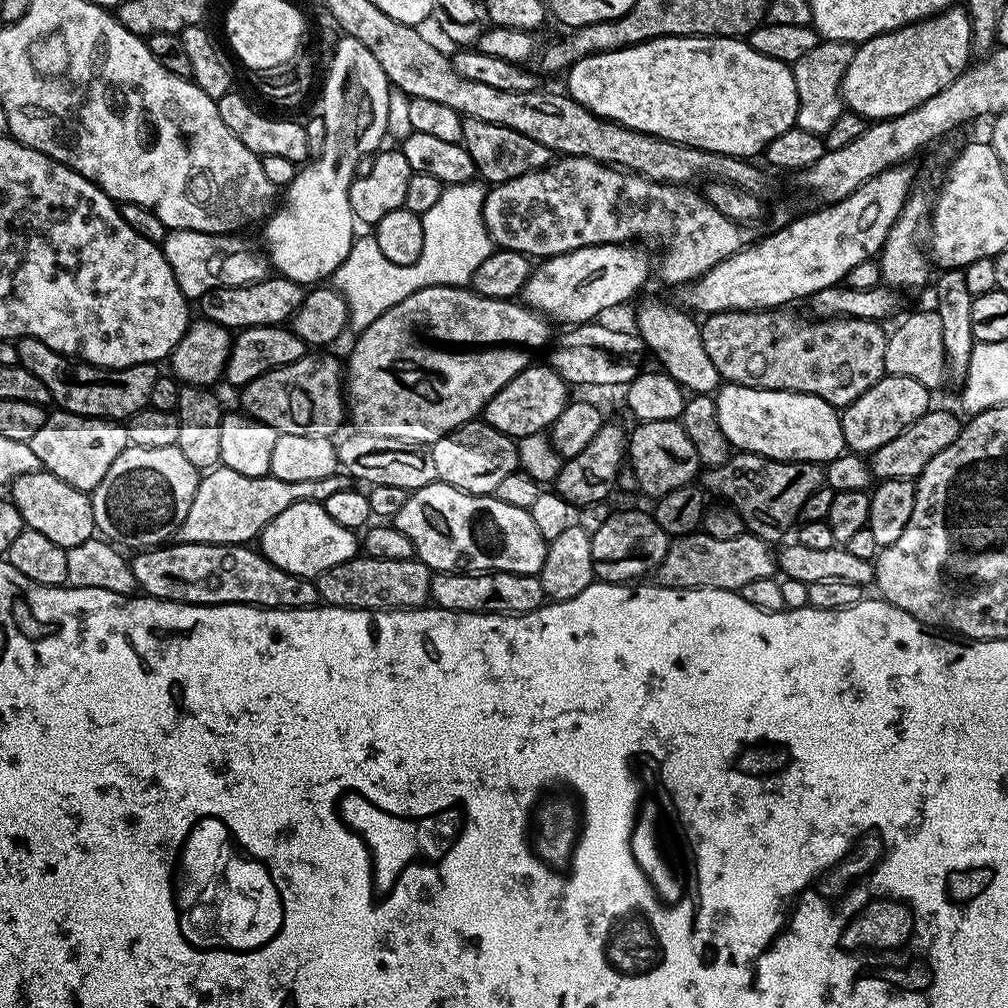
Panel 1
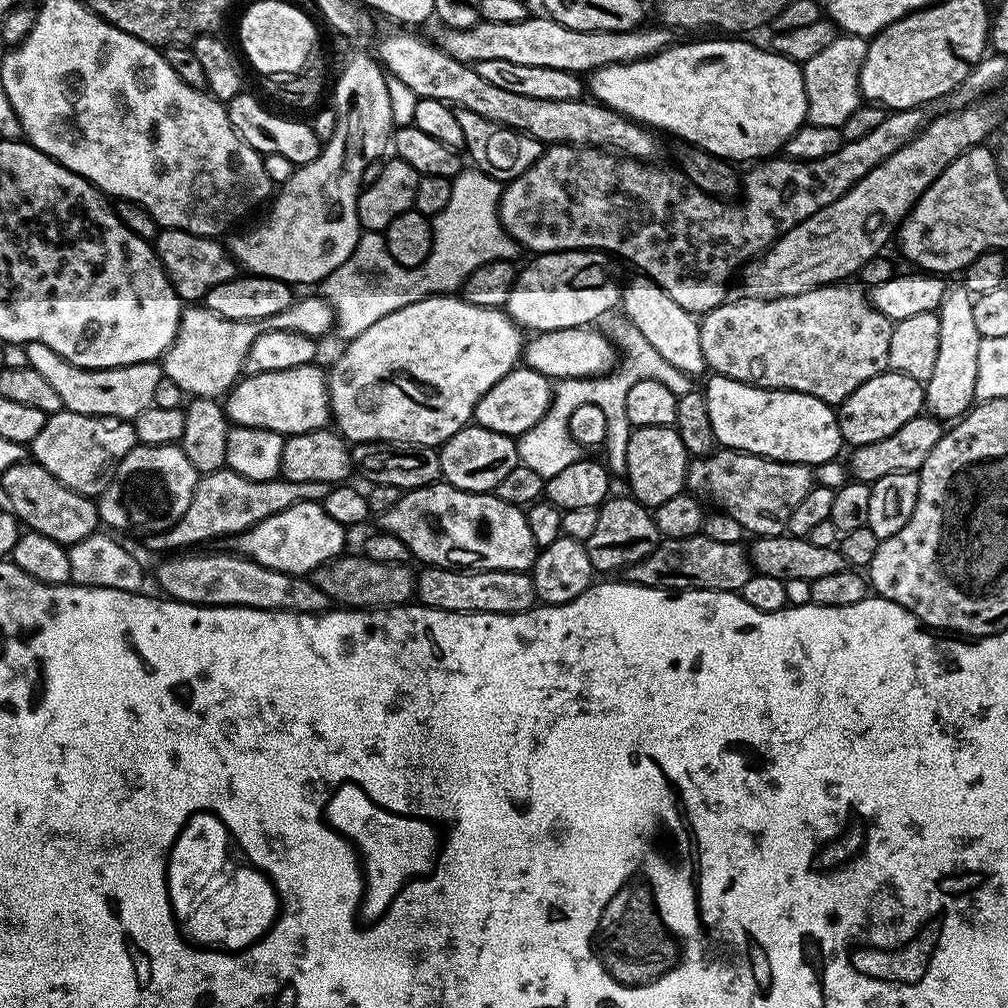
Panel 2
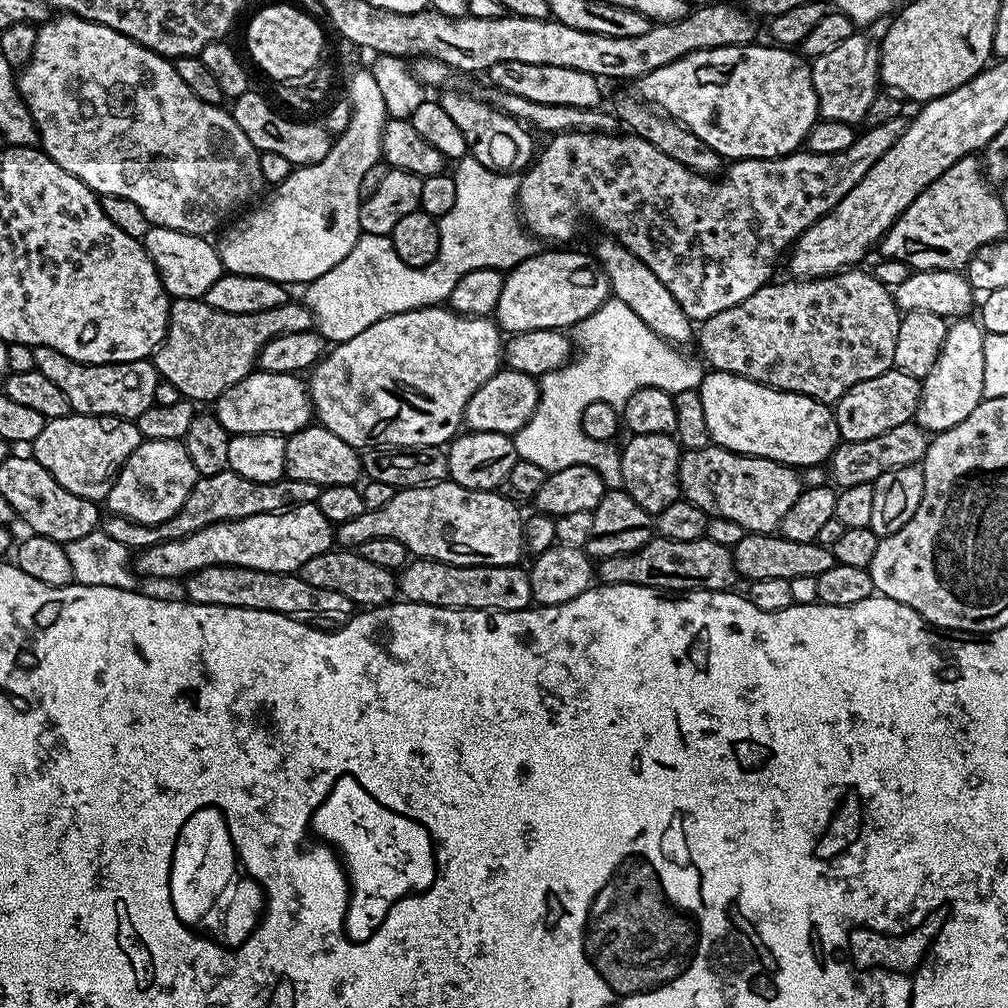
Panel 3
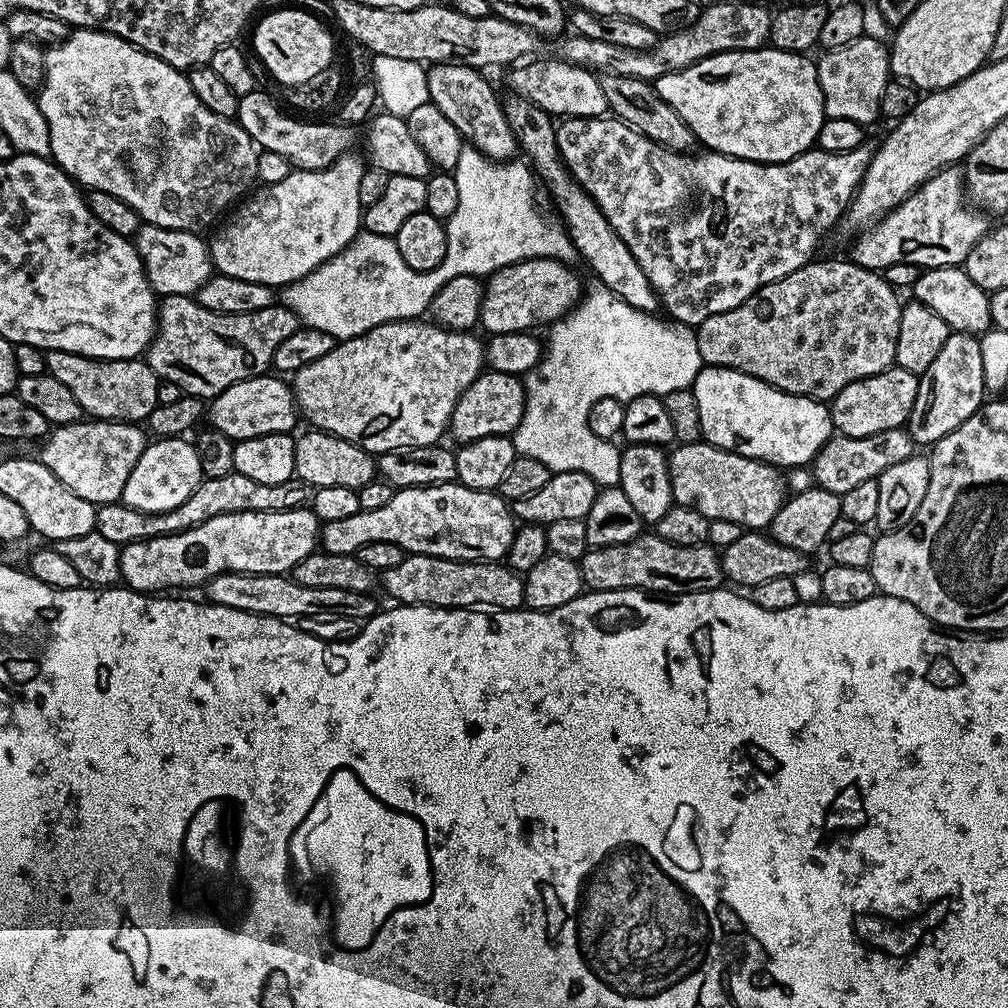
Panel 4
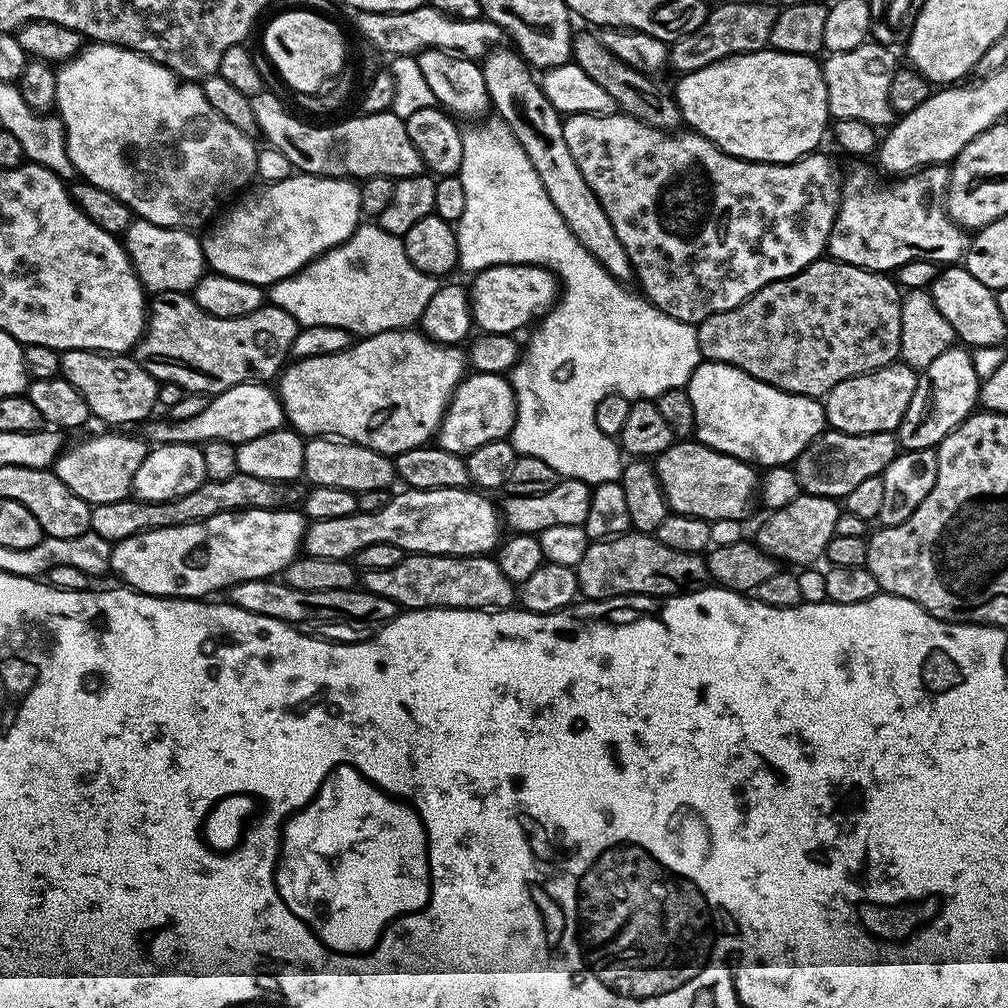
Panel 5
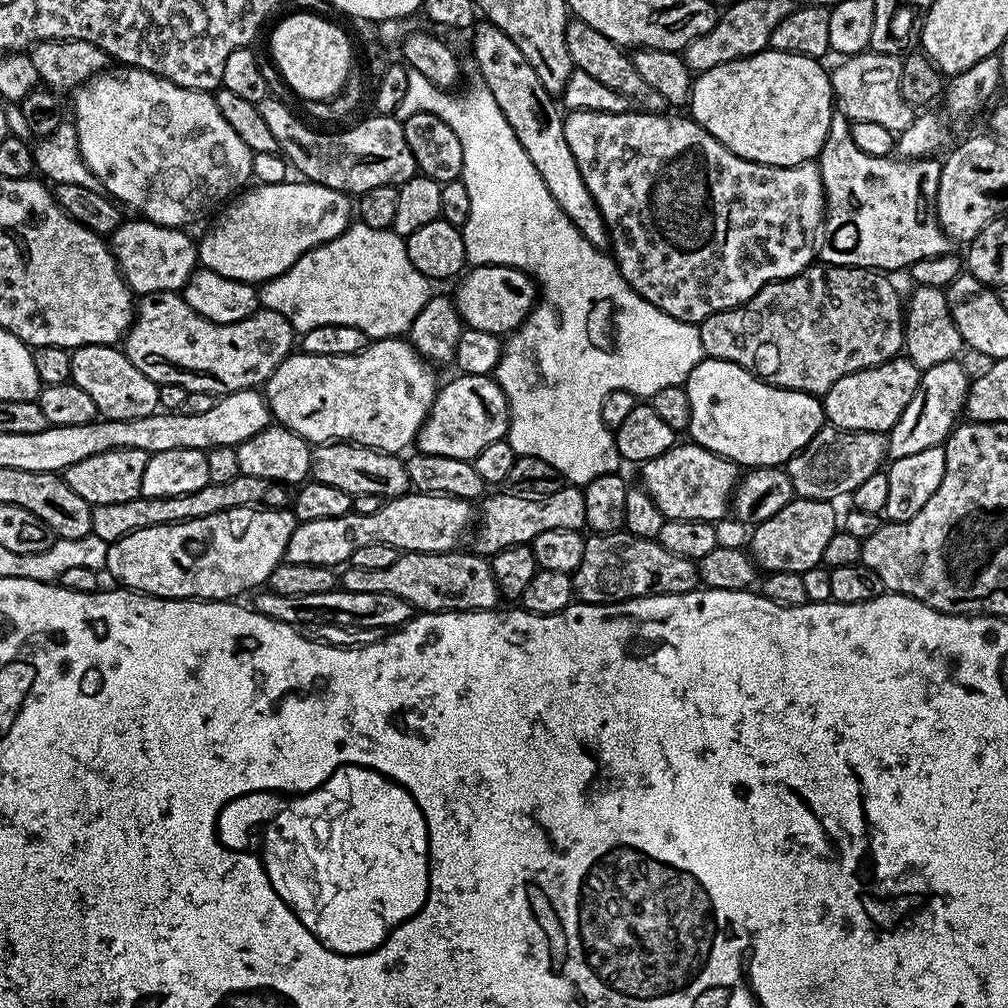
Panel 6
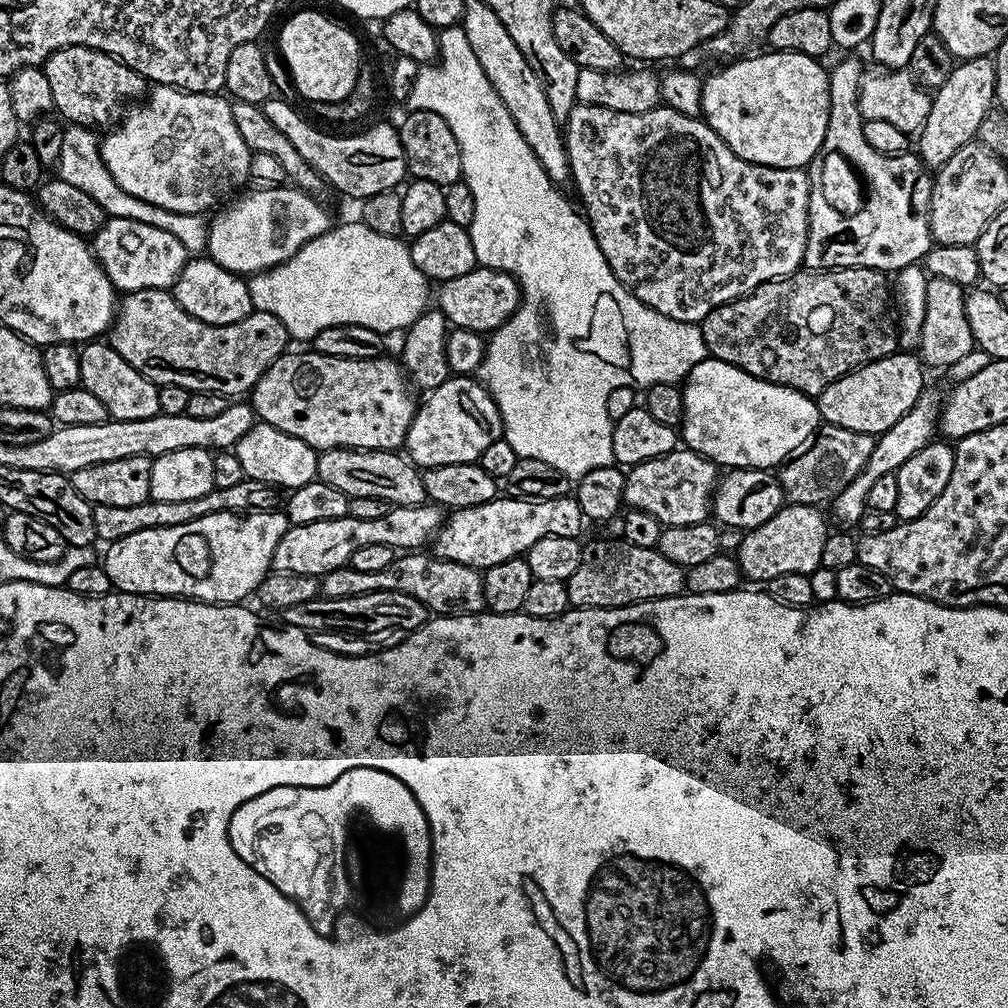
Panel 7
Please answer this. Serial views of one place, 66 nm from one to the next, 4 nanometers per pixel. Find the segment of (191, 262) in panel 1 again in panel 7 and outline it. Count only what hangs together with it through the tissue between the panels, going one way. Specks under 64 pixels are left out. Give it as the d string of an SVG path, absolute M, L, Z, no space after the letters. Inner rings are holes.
M117 216L105 219L102 230L96 232L90 247L96 253L96 260L106 270L113 288L120 294L147 288L171 289L190 259L190 253L184 249L182 242L178 242L178 238L174 238L174 234L146 222Z

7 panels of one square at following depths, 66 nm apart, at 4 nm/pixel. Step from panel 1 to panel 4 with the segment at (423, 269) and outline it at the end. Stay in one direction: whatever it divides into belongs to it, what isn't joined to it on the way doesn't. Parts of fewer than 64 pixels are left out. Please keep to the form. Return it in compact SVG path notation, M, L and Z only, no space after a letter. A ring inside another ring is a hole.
M465 147L454 170L458 182L459 206L458 210L454 210L447 225L446 258L434 270L410 270L410 266L402 262L402 254L398 254L398 246L393 237L361 230L337 256L331 256L325 264L319 264L295 284L287 285L283 289L284 307L296 313L303 327L326 330L326 334L336 337L337 341L349 340L378 326L389 324L392 320L414 320L423 317L432 307L434 294L438 294L438 290L442 290L442 286L446 286L450 278L458 278L458 274L487 278L508 264L517 264L519 260L575 261L576 247L572 245L567 231L555 219L547 220L536 205L537 181L534 179L533 169L527 163L519 164L518 161L519 159L513 158L507 162L497 162L483 156L477 148Z

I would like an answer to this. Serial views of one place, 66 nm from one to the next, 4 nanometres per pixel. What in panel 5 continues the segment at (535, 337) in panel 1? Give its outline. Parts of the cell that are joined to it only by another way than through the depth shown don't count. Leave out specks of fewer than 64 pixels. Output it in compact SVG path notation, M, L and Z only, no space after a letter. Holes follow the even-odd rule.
M409 326L357 339L338 354L293 359L279 373L278 395L284 407L285 421L301 436L339 438L395 458L400 452L427 445L435 437L454 390L465 375L466 352L463 347L440 344Z

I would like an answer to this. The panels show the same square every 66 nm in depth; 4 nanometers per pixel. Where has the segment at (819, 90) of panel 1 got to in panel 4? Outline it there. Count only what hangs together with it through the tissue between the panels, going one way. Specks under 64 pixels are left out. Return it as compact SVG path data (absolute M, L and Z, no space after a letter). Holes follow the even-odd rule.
M865 34L850 46L833 48L823 55L816 64L816 73L824 99L825 117L850 118L850 122L871 126L880 112L880 103L890 81L892 61L889 45L875 40L871 34Z

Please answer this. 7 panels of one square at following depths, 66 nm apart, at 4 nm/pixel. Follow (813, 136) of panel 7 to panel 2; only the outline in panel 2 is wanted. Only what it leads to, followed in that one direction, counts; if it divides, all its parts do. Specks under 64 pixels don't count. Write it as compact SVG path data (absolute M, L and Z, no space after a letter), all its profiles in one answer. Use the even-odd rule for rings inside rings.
M696 38L693 44L680 44L680 42L673 43L671 48L665 48L663 52L660 52L656 56L651 56L650 58L646 58L645 60L635 60L634 62L630 62L629 64L611 64L610 66L606 66L605 68L597 68L595 72L591 73L590 76L590 96L591 99L605 104L608 108L612 108L615 112L621 112L623 116L629 116L632 120L635 120L637 124L645 125L653 130L659 130L661 128L664 132L673 132L674 135L677 136L678 139L684 140L685 145L695 146L698 148L705 148L707 152L710 154L714 154L715 156L721 156L722 159L727 160L729 162L737 162L736 160L752 160L748 162L756 162L761 158L771 157L773 154L779 153L781 149L783 149L784 144L788 139L794 135L794 133L799 130L799 128L806 123L808 119L808 107L806 106L806 90L804 89L804 70L801 65L797 64L796 61L791 60L790 58L786 58L785 56L780 56L777 52L769 50L767 47L764 48L755 48L752 44L747 44L747 39L744 38L712 38L716 40L704 40L708 38Z

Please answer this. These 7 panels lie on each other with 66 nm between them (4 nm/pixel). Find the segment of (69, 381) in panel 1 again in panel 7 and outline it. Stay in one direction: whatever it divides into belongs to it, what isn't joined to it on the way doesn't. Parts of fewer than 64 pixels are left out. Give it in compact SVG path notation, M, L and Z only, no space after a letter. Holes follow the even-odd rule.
M88 342L80 348L80 365L82 378L80 387L90 390L94 398L106 406L109 417L113 420L137 420L138 418L154 418L161 415L158 406L158 386L152 380L147 380L122 354L112 349L108 342Z

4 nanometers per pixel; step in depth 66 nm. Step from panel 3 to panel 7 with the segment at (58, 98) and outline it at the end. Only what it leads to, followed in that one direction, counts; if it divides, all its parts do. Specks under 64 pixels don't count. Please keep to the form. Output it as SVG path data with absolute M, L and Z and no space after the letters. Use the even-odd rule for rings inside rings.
M165 84L155 85L151 90L152 97L145 104L129 107L119 123L109 131L113 132L99 141L100 160L126 194L134 194L134 198L142 198L142 202L150 202L150 206L178 214L207 213L207 208L215 209L233 195L231 192L235 188L250 180L248 171L252 153L246 142L242 142L238 126L234 126L232 104L220 94L184 92Z

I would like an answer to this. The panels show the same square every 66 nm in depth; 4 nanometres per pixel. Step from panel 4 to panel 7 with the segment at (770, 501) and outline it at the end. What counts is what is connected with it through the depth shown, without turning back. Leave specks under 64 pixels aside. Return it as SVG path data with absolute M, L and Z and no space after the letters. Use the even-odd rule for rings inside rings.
M678 446L662 458L650 458L641 464L631 465L624 477L624 503L629 509L645 512L658 518L661 526L690 526L703 524L712 510L712 494L718 483L718 466L712 460L692 451L687 446Z

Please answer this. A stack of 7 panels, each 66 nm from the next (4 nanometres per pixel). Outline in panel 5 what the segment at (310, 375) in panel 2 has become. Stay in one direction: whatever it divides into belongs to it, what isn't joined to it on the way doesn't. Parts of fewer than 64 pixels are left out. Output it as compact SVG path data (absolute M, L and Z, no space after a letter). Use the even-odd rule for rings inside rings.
M249 382L230 386L230 390L215 393L209 399L206 410L194 414L194 418L174 420L153 419L147 425L147 439L157 444L195 444L203 446L211 440L221 440L231 444L245 444L250 438L258 438L258 434L270 434L274 430L285 427L284 407L277 389L264 382ZM156 420L156 421L155 421ZM153 423L153 424L152 424ZM152 424L152 425L151 425Z

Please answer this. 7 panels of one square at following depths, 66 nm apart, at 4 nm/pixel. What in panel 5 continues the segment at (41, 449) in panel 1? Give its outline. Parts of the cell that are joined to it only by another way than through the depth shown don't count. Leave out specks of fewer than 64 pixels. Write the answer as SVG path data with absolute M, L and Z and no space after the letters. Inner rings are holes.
M104 430L101 436L92 436L89 440L80 440L76 445L65 447L57 456L54 465L54 471L58 479L70 490L74 490L74 494L78 494L78 498L82 498L89 506L101 504L102 502L118 502L119 500L127 500L133 495L132 483L134 482L134 474L138 474L138 466L142 466L142 462L146 462L150 451L150 444L147 439L139 440L136 436L127 436L124 430Z

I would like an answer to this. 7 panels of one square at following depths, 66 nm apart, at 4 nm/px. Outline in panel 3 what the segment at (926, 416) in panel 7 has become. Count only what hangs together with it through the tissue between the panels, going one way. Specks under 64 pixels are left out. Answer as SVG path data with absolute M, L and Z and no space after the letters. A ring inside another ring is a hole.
M956 318L949 323L946 342L942 342L938 362L934 362L934 366L930 366L930 374L924 376L920 385L920 401L916 407L914 420L925 432L935 434L950 430L950 426L958 426L958 422L962 422L962 418L968 417L974 411L974 406L978 406L980 401L985 399L982 386L982 377L984 376L982 346L985 335L984 329L972 318Z

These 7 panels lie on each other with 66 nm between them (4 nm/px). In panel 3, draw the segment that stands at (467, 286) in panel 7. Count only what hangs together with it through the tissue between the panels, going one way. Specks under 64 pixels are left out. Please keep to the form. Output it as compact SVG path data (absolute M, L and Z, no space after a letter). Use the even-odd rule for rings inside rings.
M537 251L536 255L520 261L513 268L507 269L502 292L498 294L498 304L494 319L505 333L533 332L558 328L571 329L578 322L594 314L610 299L610 289L606 274L598 267L595 259L584 252L544 252Z

